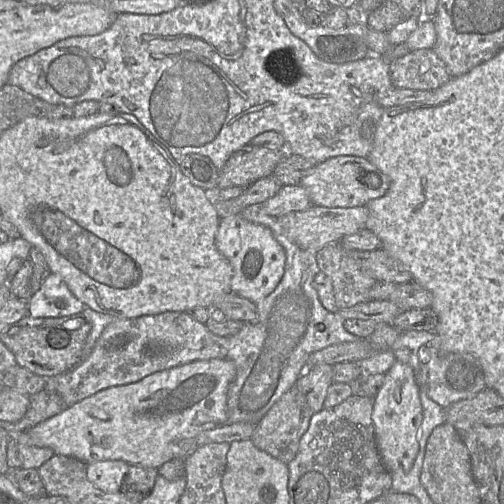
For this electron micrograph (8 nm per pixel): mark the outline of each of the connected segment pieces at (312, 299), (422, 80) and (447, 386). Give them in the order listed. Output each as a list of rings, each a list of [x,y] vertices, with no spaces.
[[[259,205],[246,207],[241,215],[250,222],[268,227],[286,253],[280,283],[271,294],[256,304],[258,322],[244,323],[237,334],[228,336],[230,346],[226,359],[235,364],[236,376],[227,393],[228,418],[225,424],[258,424],[282,395],[296,384],[313,353],[360,338],[346,331],[339,311],[329,312],[321,304],[314,287],[314,278],[320,272],[316,252],[302,249],[289,240],[278,218],[264,214]]]
[[[432,48],[409,51],[397,58],[390,64],[389,75],[396,88],[431,91],[451,78]]]
[[[408,331],[401,333],[393,346],[396,360],[410,366],[420,391],[444,409],[460,400],[471,398],[485,389],[485,379],[479,361],[469,354],[444,353],[435,331]]]

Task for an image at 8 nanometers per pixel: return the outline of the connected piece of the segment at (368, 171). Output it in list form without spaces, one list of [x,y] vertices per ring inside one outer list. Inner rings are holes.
[[[342,155],[317,164],[299,184],[307,190],[313,206],[350,208],[382,197],[390,186],[390,178],[367,157]]]

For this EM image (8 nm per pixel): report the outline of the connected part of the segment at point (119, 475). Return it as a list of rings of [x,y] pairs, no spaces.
[[[106,460],[87,464],[87,477],[98,489],[106,493],[118,493],[129,464],[123,460]]]

